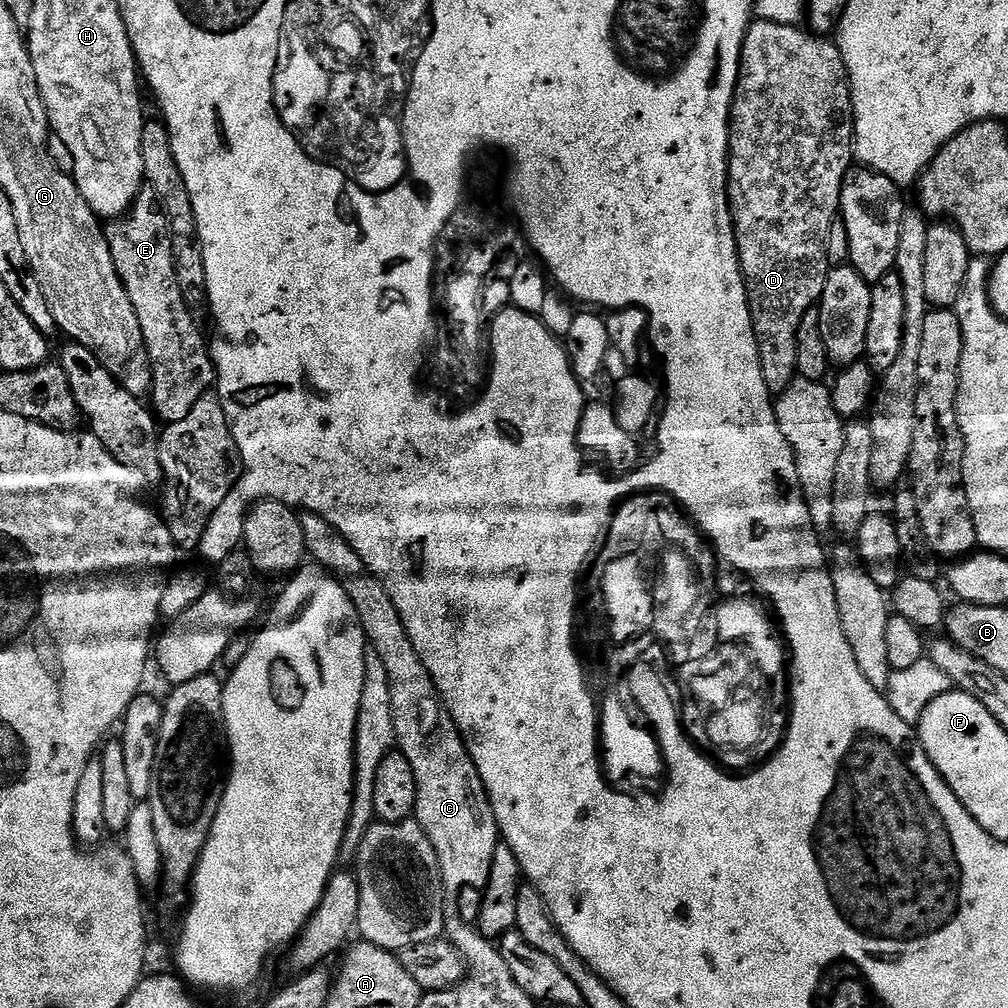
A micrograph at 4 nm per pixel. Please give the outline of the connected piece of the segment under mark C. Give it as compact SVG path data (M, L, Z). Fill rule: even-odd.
M304 512L300 516L302 534L306 538L306 550L319 567L334 577L346 590L350 602L354 602L354 610L358 610L358 618L364 627L364 637L368 640L371 651L382 658L386 666L386 678L390 678L390 698L392 699L392 713L394 714L394 730L399 751L414 766L416 779L416 811L414 819L422 826L426 838L430 838L430 846L434 846L434 854L438 858L438 866L442 870L444 886L449 893L455 894L462 886L483 890L490 878L490 862L494 862L494 850L501 843L500 827L496 825L496 815L488 801L482 778L478 774L478 766L468 753L468 747L460 737L454 718L448 713L448 707L440 701L438 690L434 686L432 676L422 666L422 658L418 658L418 650L414 650L414 642L410 642L410 634L406 634L406 626L402 626L402 618L390 602L390 594L382 586L380 577L374 575L362 562L362 558L346 542L346 538L326 518L313 512Z

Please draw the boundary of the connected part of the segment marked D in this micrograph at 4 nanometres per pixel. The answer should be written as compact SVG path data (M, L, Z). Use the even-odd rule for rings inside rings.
M756 18L750 27L746 30L746 38L742 42L742 58L740 59L740 77L736 83L736 93L732 99L732 121L728 127L728 205L732 211L732 225L736 231L736 249L738 250L738 258L740 259L740 269L744 275L744 285L748 291L748 305L752 311L752 325L754 326L754 334L756 341L760 347L760 361L762 362L762 378L766 378L766 386L769 392L779 394L784 392L790 386L790 382L797 379L798 373L796 363L798 362L798 350L796 349L796 339L798 338L798 326L802 322L802 318L806 314L806 310L817 307L822 290L828 281L828 270L830 261L828 261L828 239L832 236L832 223L837 223L838 213L840 211L840 195L842 194L842 186L844 179L848 173L848 169L854 164L854 141L856 139L856 119L854 118L854 106L852 105L852 91L850 90L850 82L848 81L848 71L846 70L846 62L840 53L839 43L832 44L820 34L813 34L811 31L805 30L803 27L795 24L779 24L778 22L766 22L765 20Z

